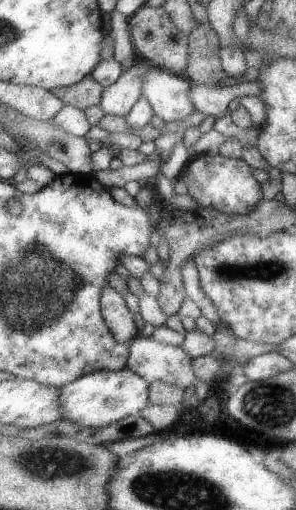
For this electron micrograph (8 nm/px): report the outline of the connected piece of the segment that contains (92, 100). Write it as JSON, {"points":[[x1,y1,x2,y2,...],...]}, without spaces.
{"points":[[86,74,71,86,51,89,50,91,61,100,63,105,71,105,79,110,84,110,88,106,99,104,102,90,102,86,97,84,90,74]]}

